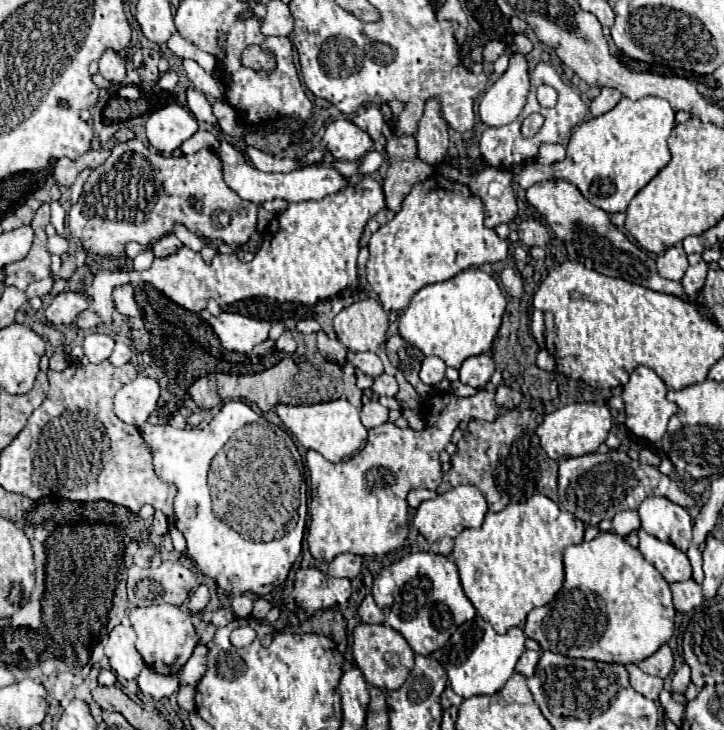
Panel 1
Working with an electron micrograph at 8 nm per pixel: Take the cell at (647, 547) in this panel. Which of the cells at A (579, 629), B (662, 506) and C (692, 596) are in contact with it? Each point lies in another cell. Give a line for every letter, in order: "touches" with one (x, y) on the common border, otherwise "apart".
A: touches (652, 564)
B: touches (662, 540)
C: touches (680, 581)

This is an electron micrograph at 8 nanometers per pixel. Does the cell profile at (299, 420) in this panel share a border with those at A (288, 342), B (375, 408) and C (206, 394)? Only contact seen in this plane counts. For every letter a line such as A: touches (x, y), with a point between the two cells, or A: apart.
A: apart
B: touches (362, 424)
C: touches (321, 402)

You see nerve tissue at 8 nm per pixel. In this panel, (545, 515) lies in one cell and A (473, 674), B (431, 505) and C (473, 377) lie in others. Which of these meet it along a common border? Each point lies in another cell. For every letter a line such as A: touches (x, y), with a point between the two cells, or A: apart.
A: touches (493, 626)
B: touches (466, 528)
C: apart

